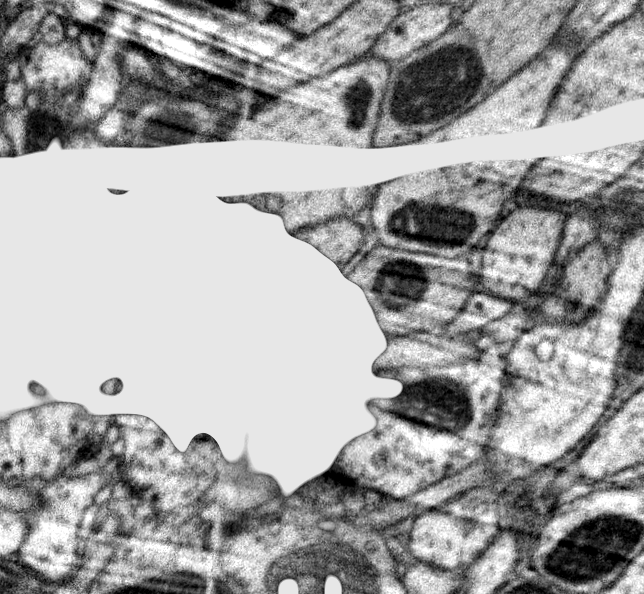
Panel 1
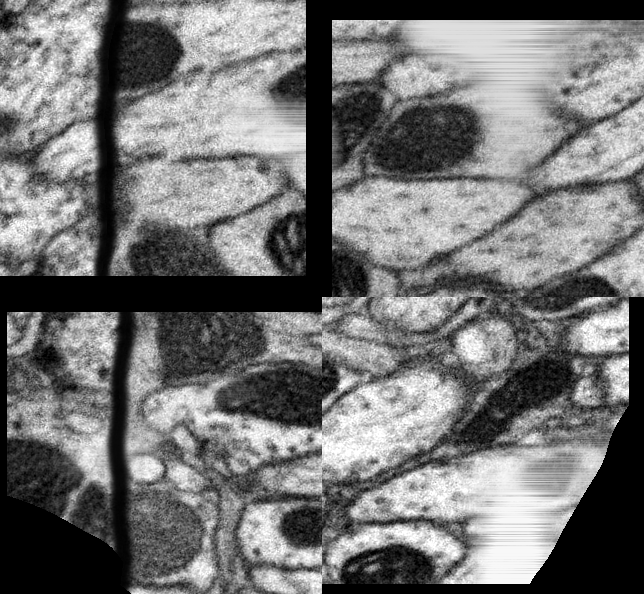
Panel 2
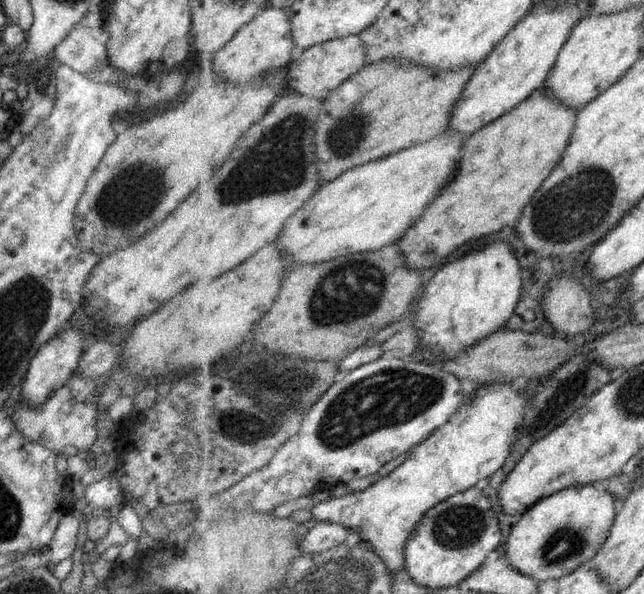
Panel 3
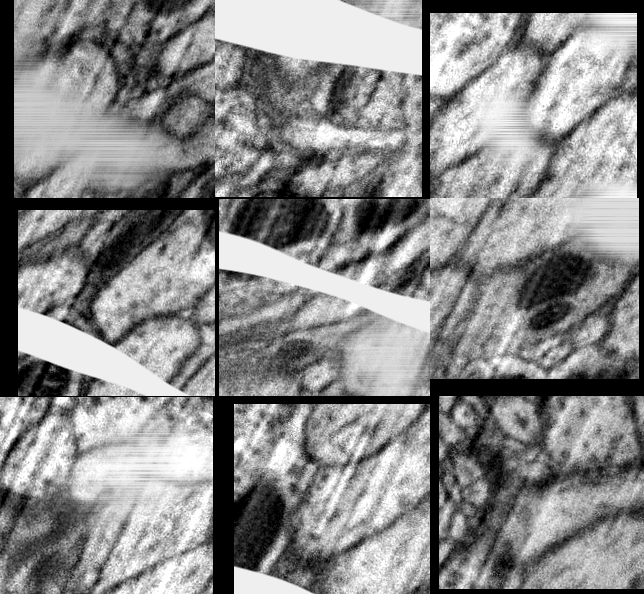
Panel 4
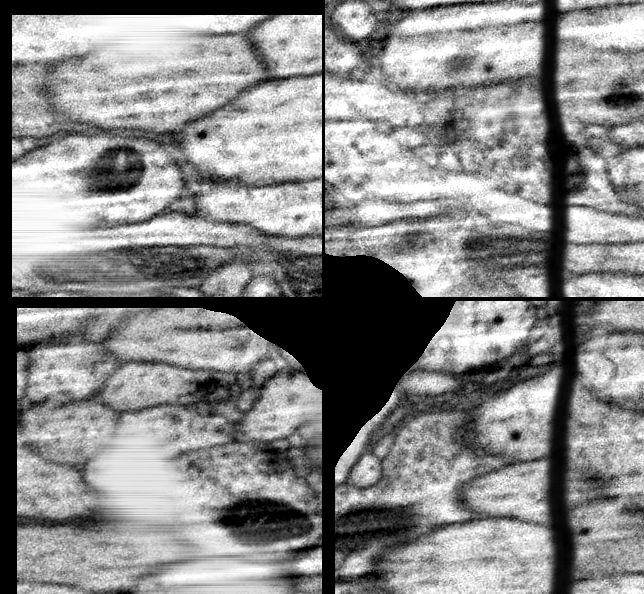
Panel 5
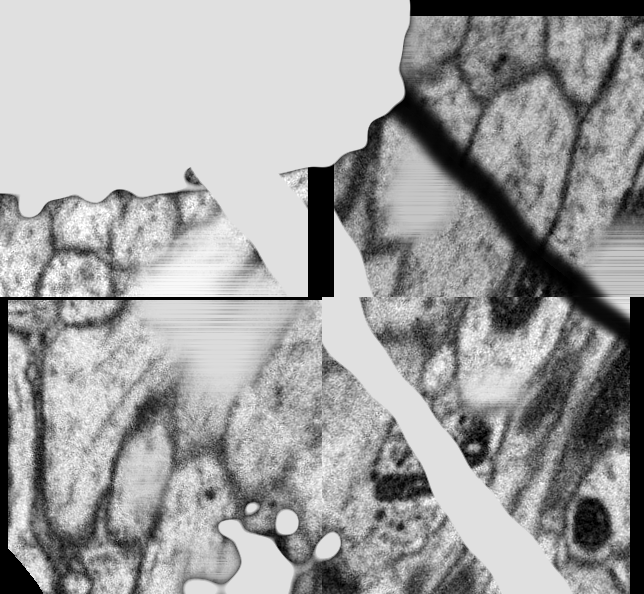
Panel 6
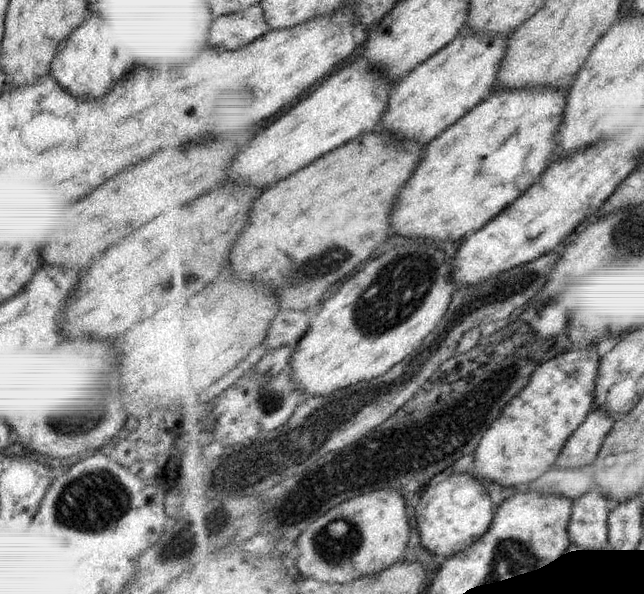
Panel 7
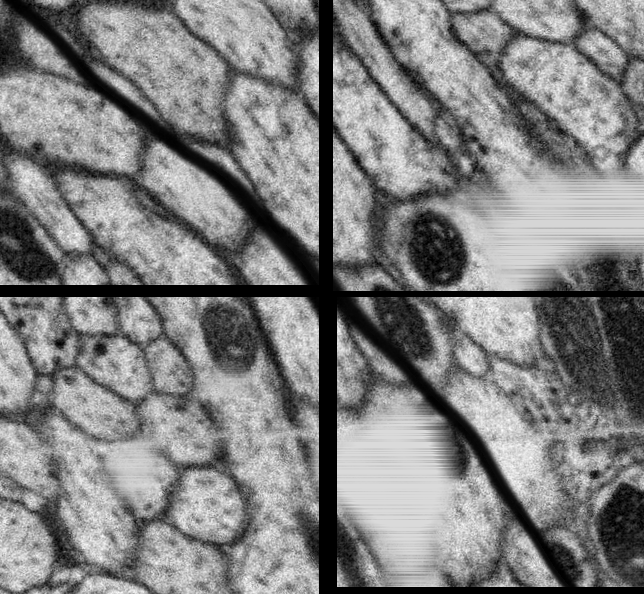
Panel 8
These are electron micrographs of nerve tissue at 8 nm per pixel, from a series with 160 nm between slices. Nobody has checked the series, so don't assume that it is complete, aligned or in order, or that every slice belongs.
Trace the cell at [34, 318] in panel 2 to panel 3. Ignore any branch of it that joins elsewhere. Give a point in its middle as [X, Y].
[63, 545]

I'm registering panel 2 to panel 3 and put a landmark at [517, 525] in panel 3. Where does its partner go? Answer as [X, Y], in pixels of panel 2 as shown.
[336, 538]

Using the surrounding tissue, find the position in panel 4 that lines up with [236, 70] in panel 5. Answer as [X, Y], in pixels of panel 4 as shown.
[493, 190]

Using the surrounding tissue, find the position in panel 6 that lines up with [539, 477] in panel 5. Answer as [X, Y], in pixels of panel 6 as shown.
[135, 433]

